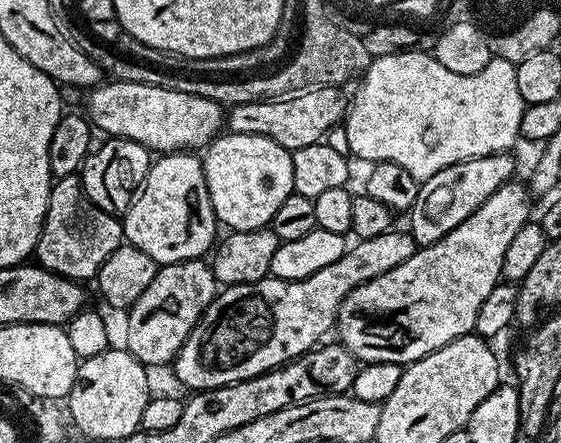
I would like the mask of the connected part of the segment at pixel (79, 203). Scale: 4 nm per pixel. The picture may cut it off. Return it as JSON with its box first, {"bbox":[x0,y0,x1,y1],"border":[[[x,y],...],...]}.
{"bbox":[34,176,124,283],"border":[[[79,176],[58,177],[53,180],[34,254],[40,268],[68,277],[72,281],[88,283],[123,241],[124,226],[121,218],[115,213],[103,213],[84,194]]]}

